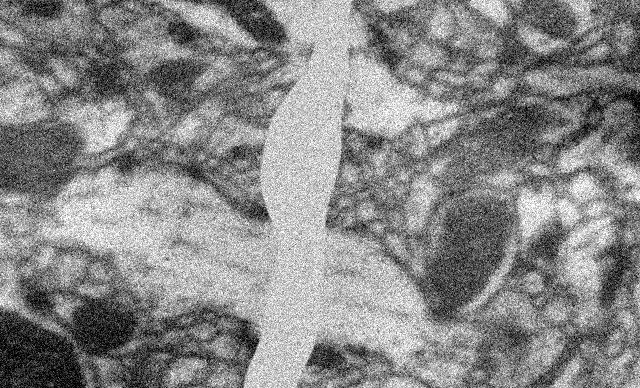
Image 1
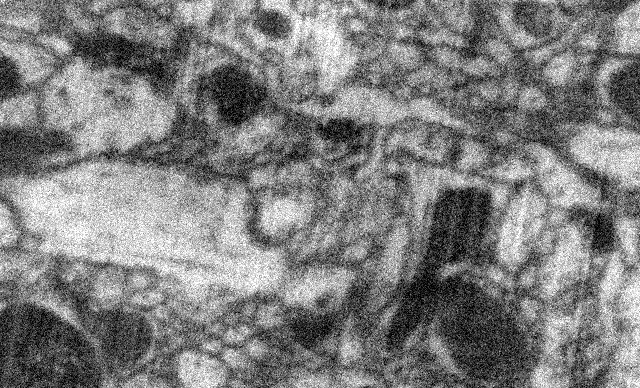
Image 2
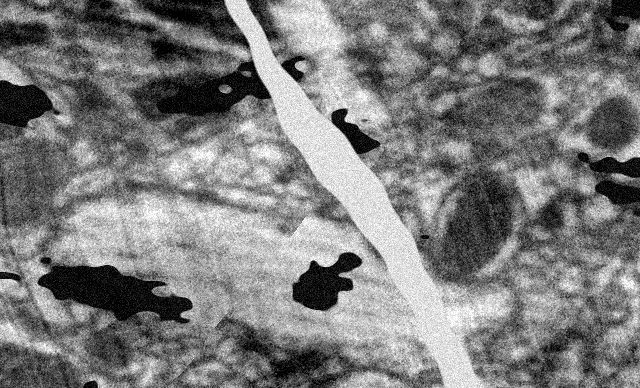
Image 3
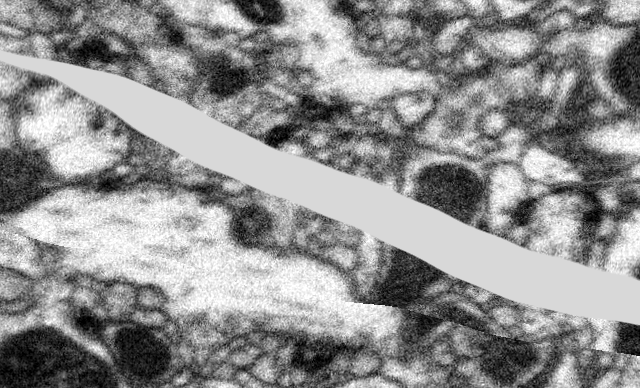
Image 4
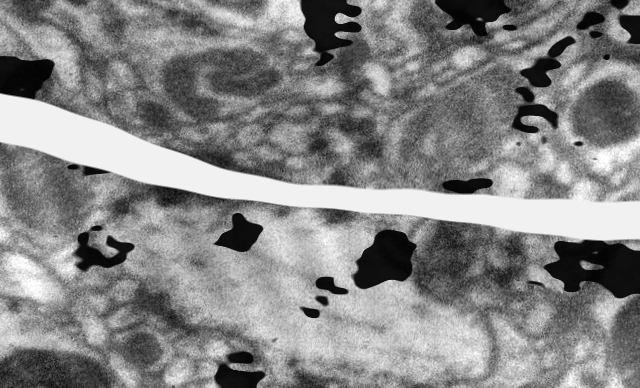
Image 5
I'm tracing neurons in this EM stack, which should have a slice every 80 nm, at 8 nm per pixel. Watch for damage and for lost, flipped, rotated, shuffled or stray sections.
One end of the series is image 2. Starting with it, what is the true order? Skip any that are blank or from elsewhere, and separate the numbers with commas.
2, 4, 1, 3, 5

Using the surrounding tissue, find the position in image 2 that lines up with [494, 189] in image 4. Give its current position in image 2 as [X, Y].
[505, 215]

